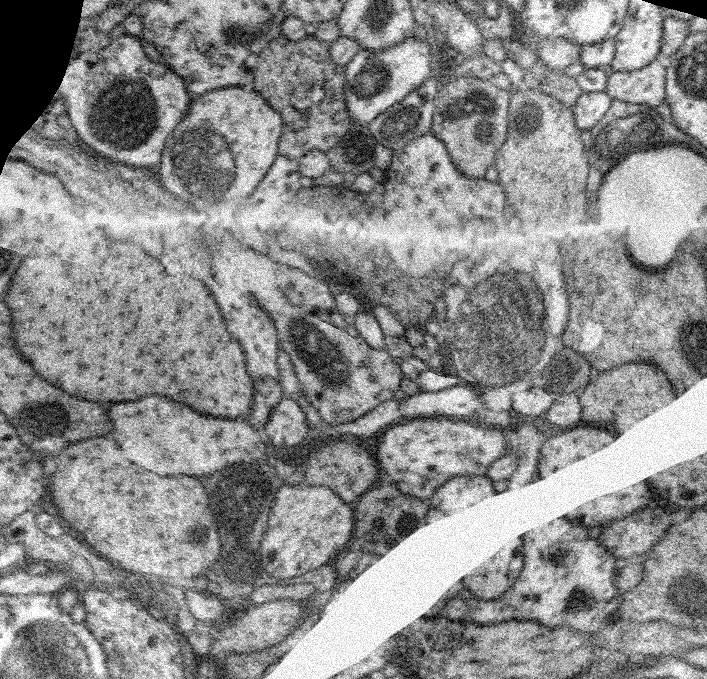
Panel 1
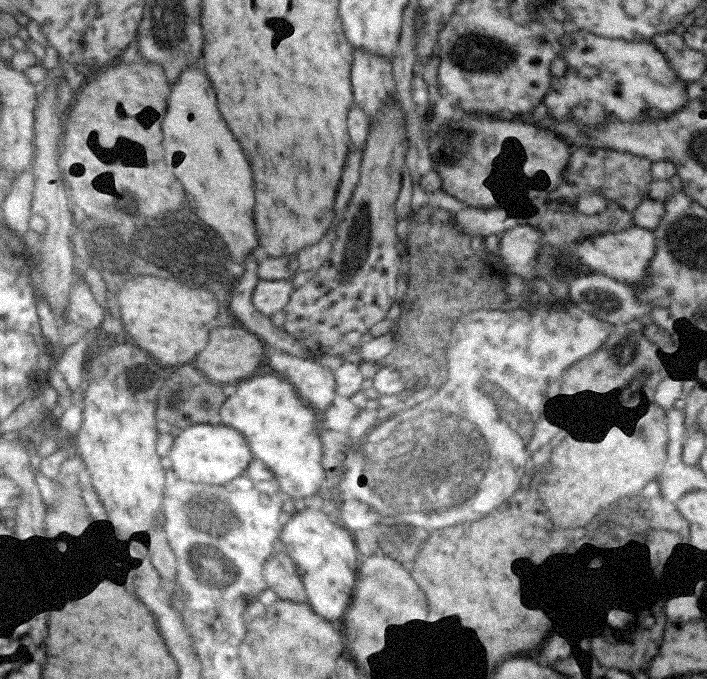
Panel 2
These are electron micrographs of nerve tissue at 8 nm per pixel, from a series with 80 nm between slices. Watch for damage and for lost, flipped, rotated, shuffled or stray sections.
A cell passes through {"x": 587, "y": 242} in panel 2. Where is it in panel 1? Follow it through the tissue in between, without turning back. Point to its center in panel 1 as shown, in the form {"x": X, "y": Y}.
{"x": 376, "y": 81}

